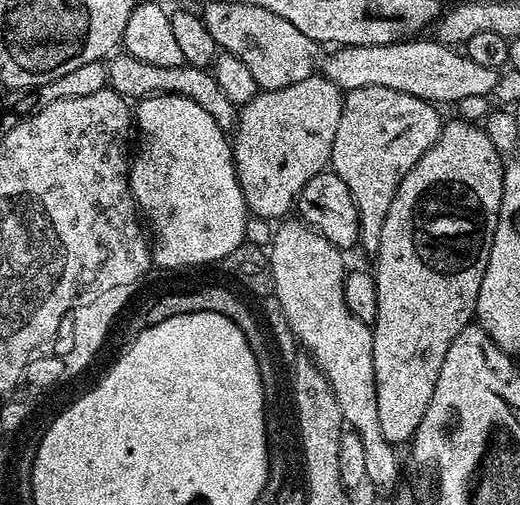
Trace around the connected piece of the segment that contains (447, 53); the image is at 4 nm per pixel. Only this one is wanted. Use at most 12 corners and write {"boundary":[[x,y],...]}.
{"boundary":[[432,37],[336,47],[322,74],[345,93],[480,99],[498,72]]}

